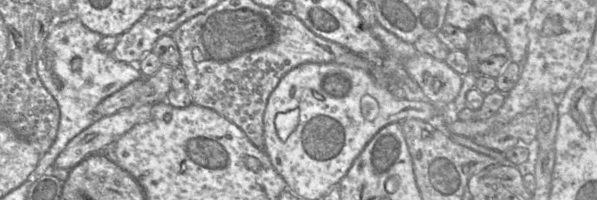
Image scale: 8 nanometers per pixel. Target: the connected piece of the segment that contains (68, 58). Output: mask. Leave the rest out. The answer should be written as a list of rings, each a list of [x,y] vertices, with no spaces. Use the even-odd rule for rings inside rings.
[[[78,18],[55,23],[50,29],[45,48],[54,54],[53,72],[56,75],[52,75],[47,69],[42,57],[37,60],[37,72],[45,88],[58,103],[60,122],[53,145],[40,158],[35,171],[28,177],[28,181],[32,183],[54,167],[57,157],[67,144],[97,119],[95,110],[102,100],[143,77],[139,70],[139,63],[129,64],[118,61],[111,53],[99,51],[97,45],[102,37],[104,36],[87,28]],[[74,57],[79,57],[82,61],[79,70],[73,70],[71,67]],[[55,77],[59,77],[63,82],[62,88],[56,85]]]

